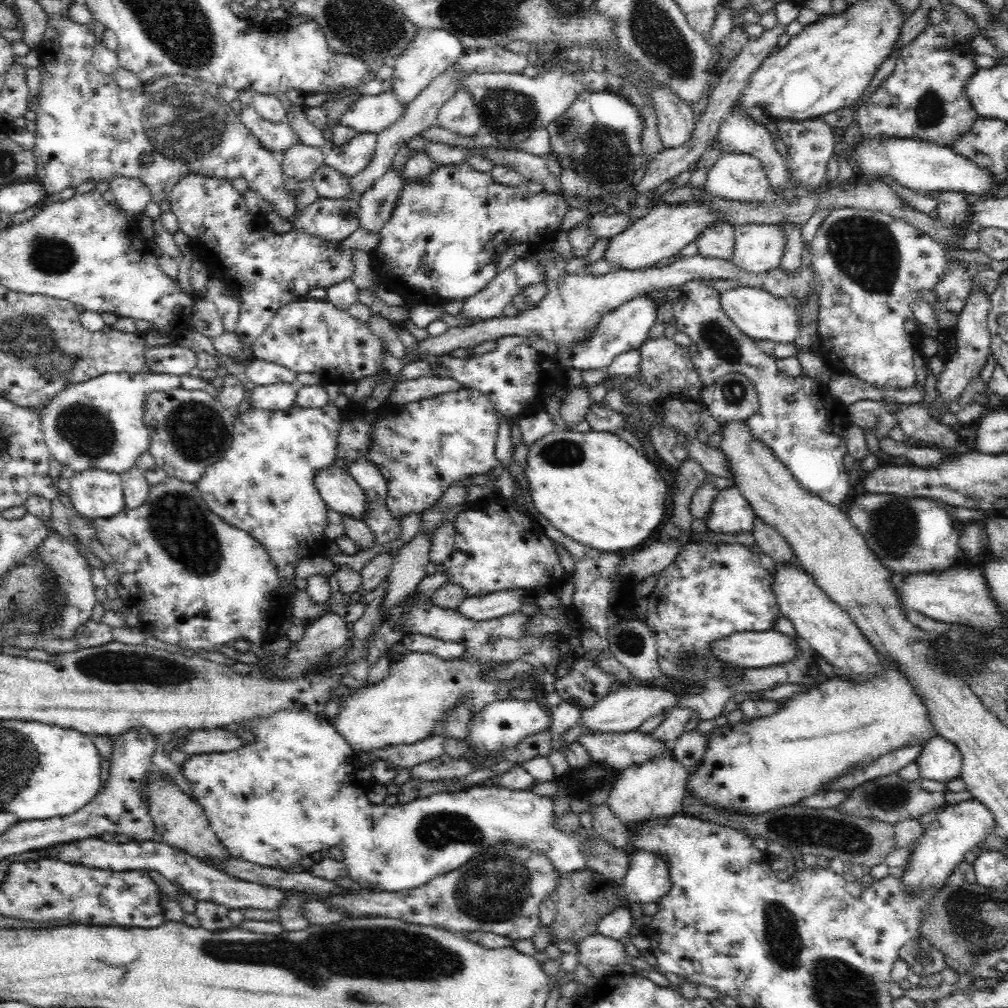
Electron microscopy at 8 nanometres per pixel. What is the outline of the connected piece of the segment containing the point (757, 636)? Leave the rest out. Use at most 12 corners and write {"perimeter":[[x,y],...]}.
{"perimeter":[[774,629],[708,644],[724,664],[764,668],[796,658],[797,639]]}

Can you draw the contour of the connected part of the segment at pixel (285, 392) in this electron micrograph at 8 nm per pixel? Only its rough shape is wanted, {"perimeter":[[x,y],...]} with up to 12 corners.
{"perimeter":[[256,385],[250,408],[283,411],[294,405],[298,387]]}

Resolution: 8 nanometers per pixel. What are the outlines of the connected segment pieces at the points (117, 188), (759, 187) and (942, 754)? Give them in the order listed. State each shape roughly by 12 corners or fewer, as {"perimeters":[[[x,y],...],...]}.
{"perimeters":[[[117,176],[108,182],[116,206],[136,215],[151,202],[141,180]],[[721,153],[707,174],[711,196],[764,202],[762,163],[748,153]],[[936,736],[914,762],[920,778],[946,783],[961,776],[963,756]]]}

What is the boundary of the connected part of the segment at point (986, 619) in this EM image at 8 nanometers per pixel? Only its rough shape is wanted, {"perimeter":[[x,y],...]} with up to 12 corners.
{"perimeter":[[979,567],[909,573],[901,606],[986,632],[1002,626]]}

